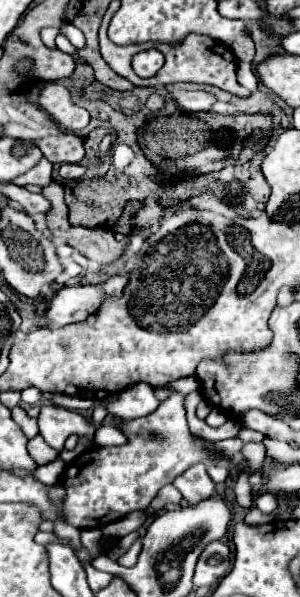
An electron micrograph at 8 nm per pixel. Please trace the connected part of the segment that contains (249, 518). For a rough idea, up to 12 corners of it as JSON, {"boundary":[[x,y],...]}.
{"boundary":[[256,507],[246,513],[244,523],[262,525],[274,521],[274,515],[264,515]]}

